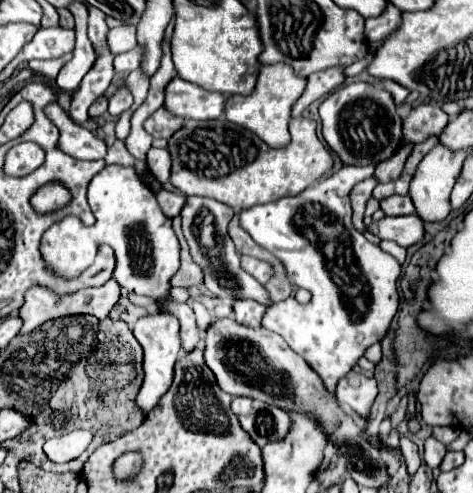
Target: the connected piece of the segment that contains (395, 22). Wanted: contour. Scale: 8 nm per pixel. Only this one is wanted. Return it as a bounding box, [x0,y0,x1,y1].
[365,4,401,42]

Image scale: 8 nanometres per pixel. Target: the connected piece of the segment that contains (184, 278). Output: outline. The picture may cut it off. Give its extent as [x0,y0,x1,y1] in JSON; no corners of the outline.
[171,218,203,286]

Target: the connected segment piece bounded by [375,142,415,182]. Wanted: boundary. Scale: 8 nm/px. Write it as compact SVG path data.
M403 142L403 146L399 148L397 154L393 154L389 160L383 160L381 164L377 164L375 176L379 178L379 182L391 182L391 180L397 180L397 176L401 176L405 160L407 160L409 152L413 150L413 146L415 144L411 144L411 142Z

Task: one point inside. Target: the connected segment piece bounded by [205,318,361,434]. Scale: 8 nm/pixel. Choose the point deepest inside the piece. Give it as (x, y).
(254, 362)

